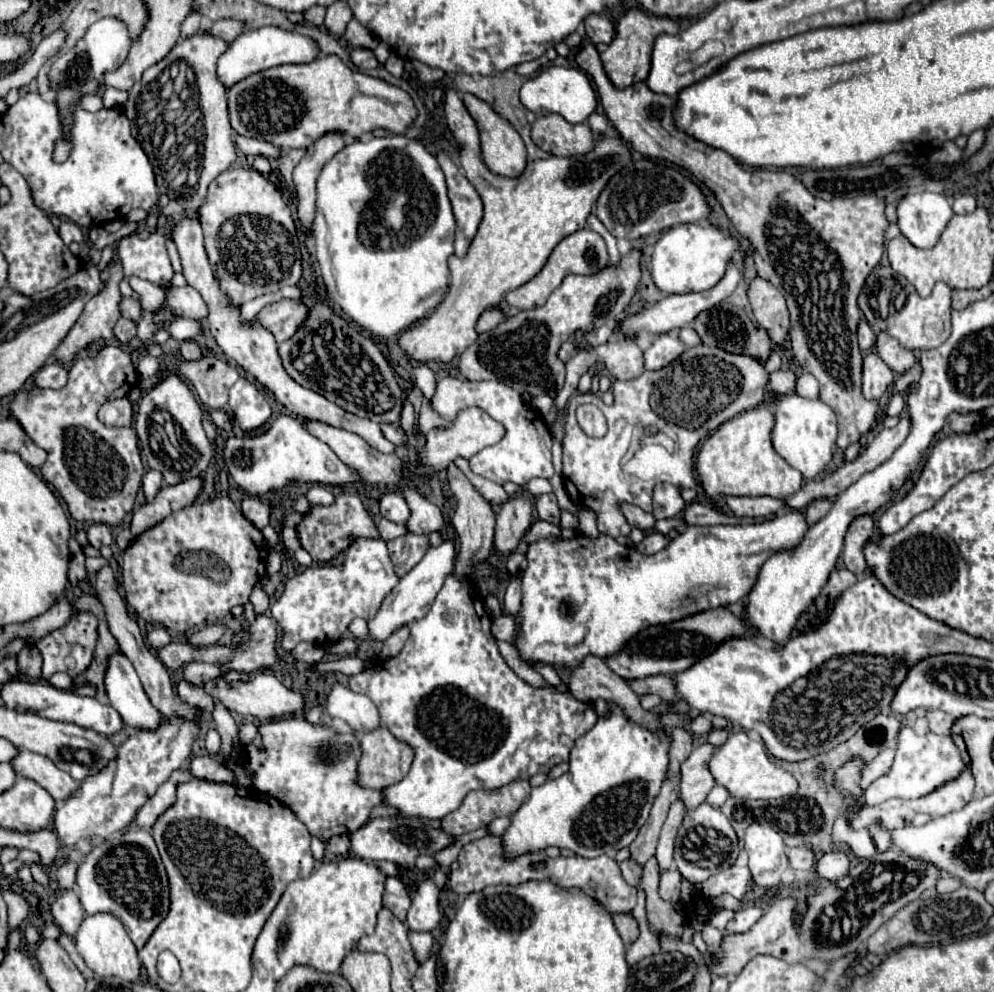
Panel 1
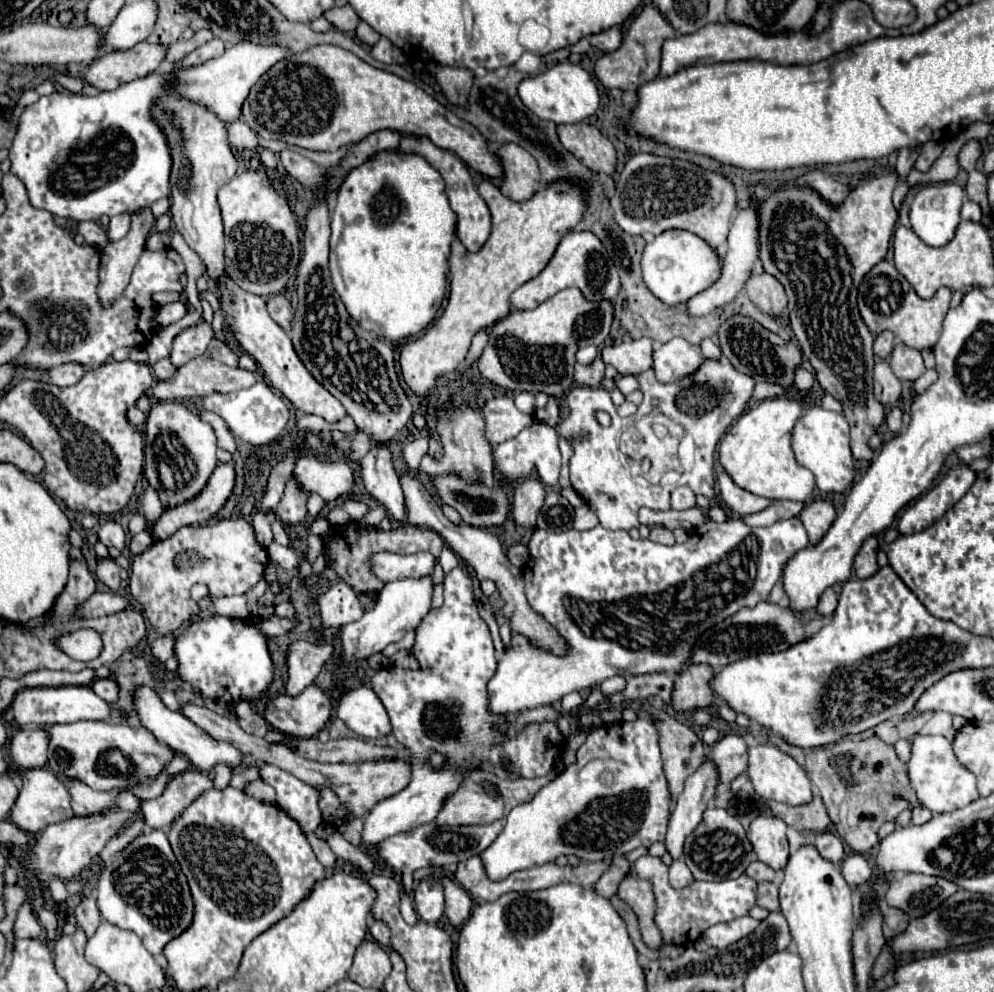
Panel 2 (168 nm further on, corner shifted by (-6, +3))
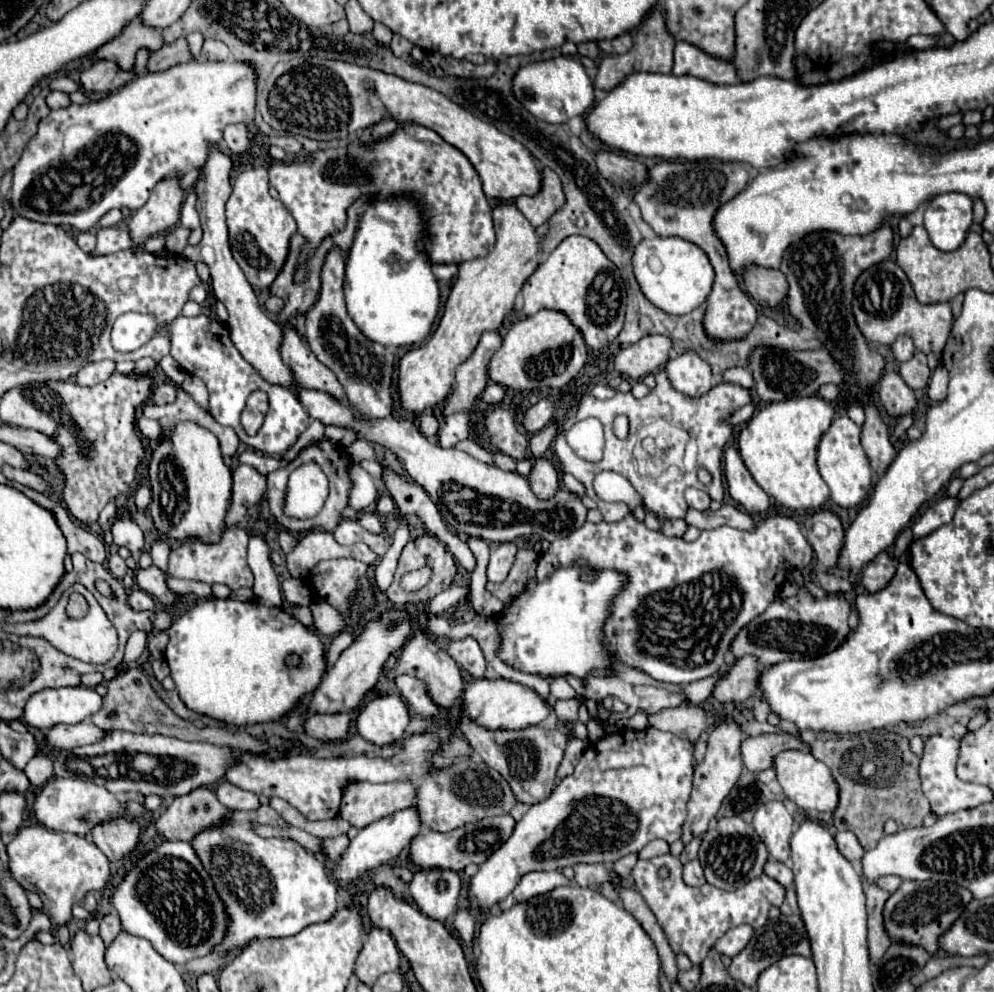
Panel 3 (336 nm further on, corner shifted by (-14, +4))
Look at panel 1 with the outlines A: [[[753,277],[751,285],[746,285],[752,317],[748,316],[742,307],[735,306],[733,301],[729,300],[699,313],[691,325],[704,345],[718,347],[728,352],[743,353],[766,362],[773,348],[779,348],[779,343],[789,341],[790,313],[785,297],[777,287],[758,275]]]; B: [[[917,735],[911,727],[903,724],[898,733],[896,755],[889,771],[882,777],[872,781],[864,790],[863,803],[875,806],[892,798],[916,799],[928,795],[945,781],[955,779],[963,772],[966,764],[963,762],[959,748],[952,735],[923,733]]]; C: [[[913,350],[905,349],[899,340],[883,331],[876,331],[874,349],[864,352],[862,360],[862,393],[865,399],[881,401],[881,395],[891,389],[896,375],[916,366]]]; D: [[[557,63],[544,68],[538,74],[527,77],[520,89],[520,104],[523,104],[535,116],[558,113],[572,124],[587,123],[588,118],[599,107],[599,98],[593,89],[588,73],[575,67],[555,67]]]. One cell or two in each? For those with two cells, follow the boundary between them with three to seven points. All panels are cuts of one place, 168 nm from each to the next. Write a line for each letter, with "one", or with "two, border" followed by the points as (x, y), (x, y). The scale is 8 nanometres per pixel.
A: two, border (752, 316), (752, 319), (768, 334), (768, 338), (775, 347)
B: one
C: two, border (874, 348), (877, 355), (896, 374)
D: one

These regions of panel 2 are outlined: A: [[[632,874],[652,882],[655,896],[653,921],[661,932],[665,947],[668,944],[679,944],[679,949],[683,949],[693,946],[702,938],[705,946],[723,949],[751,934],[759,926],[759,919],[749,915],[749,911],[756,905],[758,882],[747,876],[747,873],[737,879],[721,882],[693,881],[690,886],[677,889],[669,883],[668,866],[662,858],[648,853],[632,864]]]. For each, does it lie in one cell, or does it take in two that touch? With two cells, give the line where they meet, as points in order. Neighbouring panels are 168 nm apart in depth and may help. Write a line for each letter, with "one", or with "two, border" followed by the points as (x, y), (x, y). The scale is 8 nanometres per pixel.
A: two, border (748, 915), (714, 923), (702, 937)

